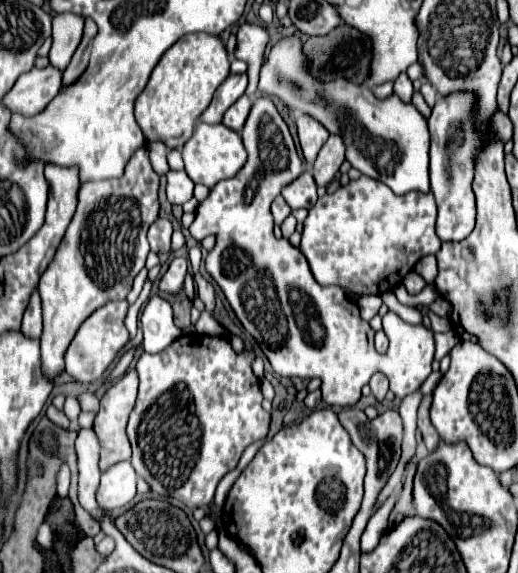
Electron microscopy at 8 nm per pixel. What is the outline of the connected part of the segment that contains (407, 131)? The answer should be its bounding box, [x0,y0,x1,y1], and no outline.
[258,36,430,194]

